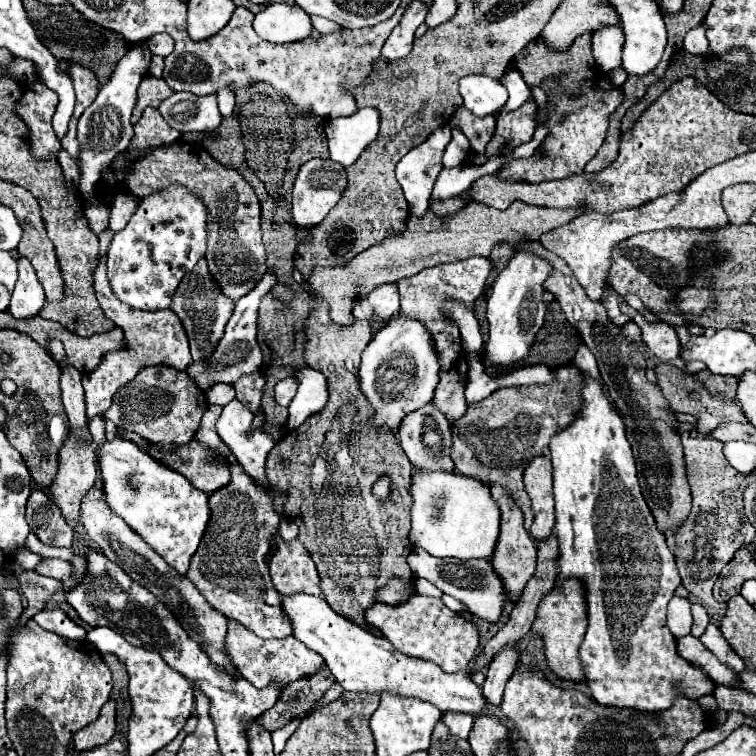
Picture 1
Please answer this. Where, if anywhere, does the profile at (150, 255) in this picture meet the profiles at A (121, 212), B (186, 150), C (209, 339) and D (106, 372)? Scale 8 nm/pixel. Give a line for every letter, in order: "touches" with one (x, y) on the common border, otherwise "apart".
A: touches (129, 218)
B: touches (197, 195)
C: touches (182, 279)
D: touches (119, 298)

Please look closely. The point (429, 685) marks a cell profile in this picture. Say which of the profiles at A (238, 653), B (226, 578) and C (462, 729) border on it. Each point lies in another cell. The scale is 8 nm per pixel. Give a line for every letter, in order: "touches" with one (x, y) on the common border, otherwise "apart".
A: touches (309, 648)
B: touches (287, 614)
C: touches (459, 711)

